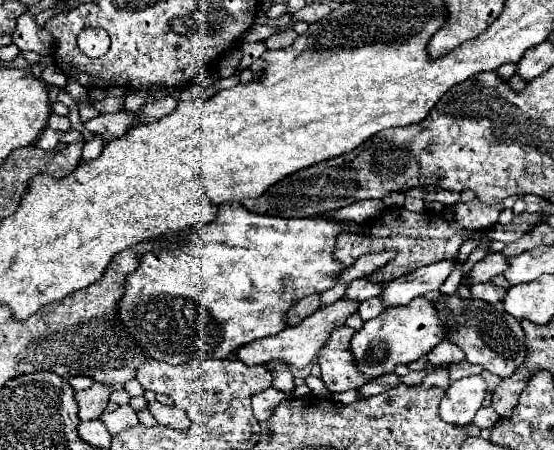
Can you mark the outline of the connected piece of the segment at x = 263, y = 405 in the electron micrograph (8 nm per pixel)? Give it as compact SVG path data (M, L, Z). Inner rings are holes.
M265 389L263 393L259 393L257 397L253 397L253 415L255 419L261 423L265 419L269 419L269 415L273 413L273 407L277 407L277 403L289 399L293 395L287 395L287 393L281 393L277 389Z

